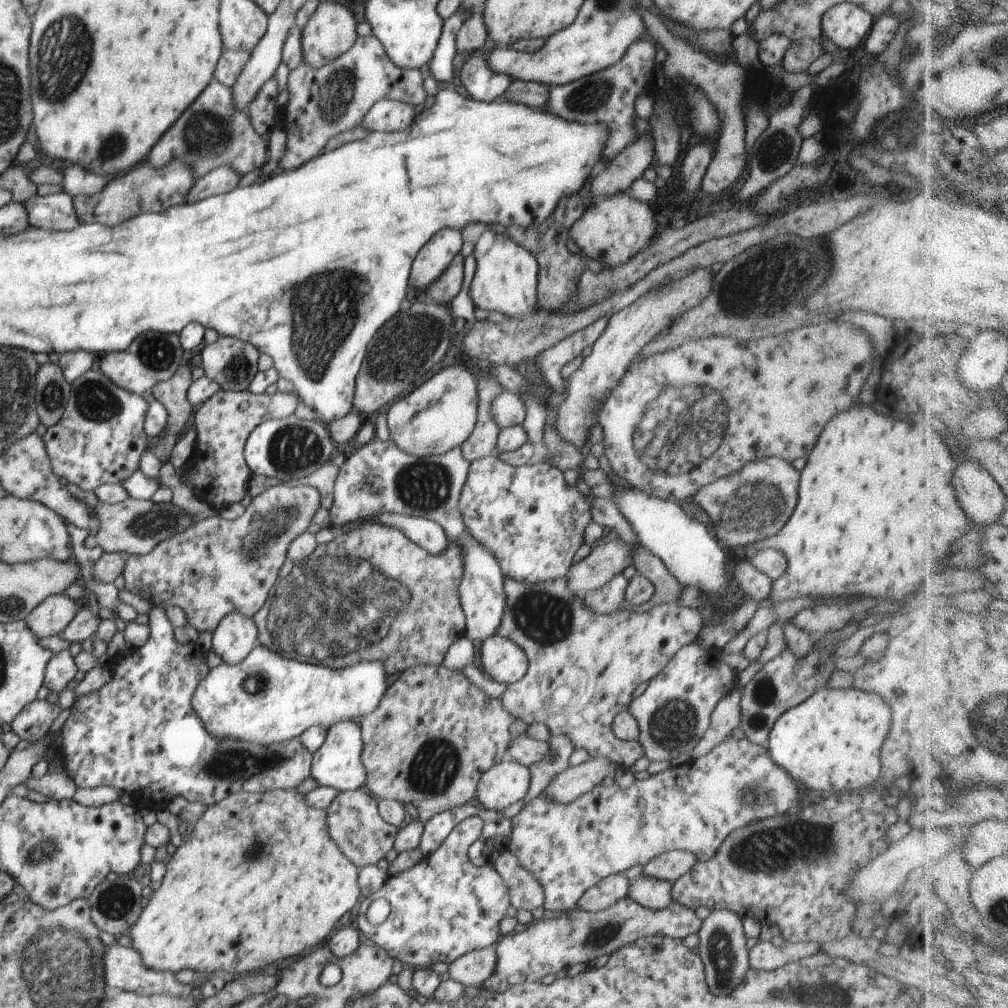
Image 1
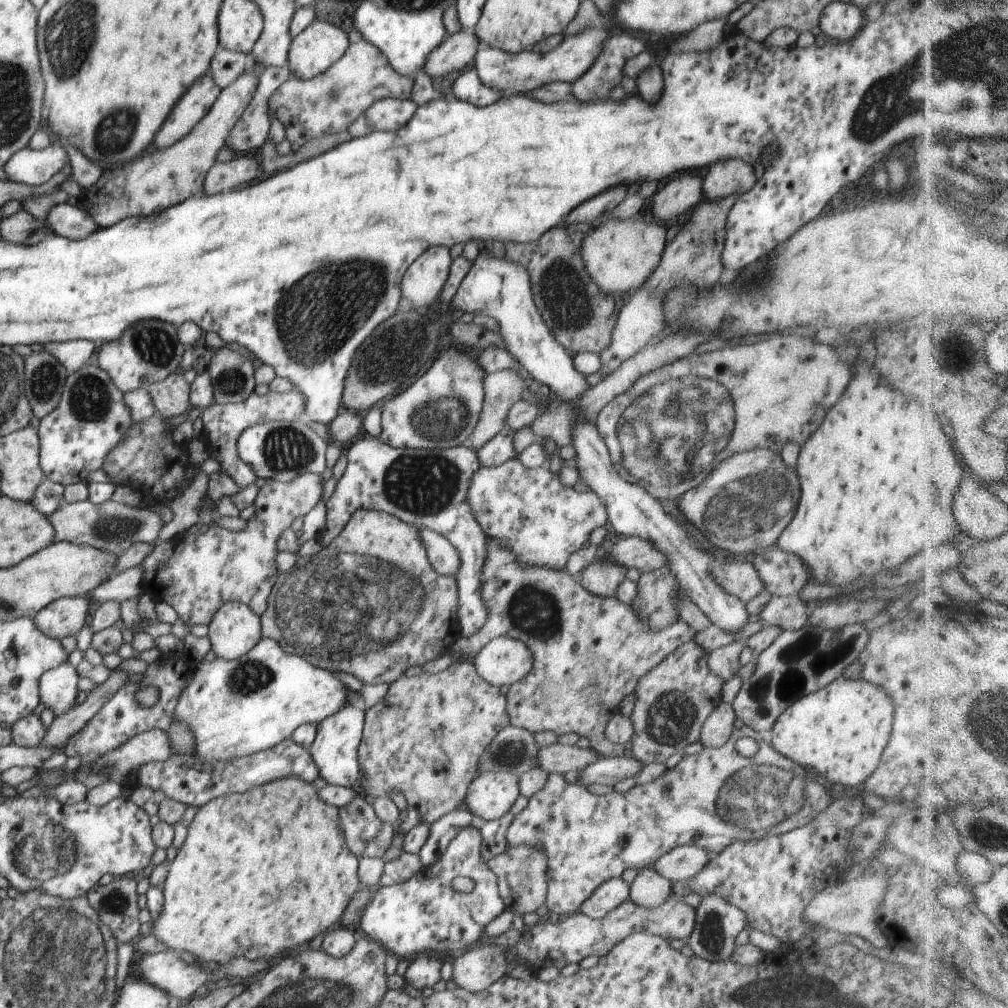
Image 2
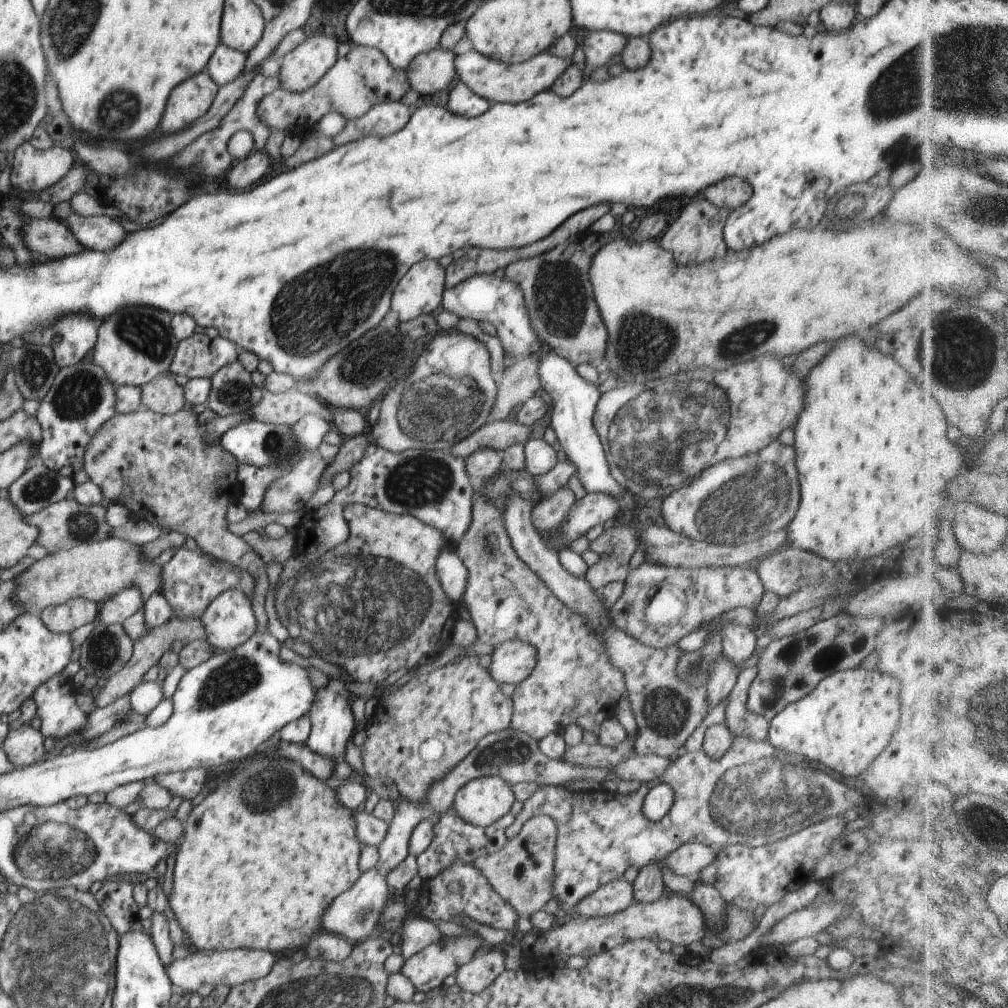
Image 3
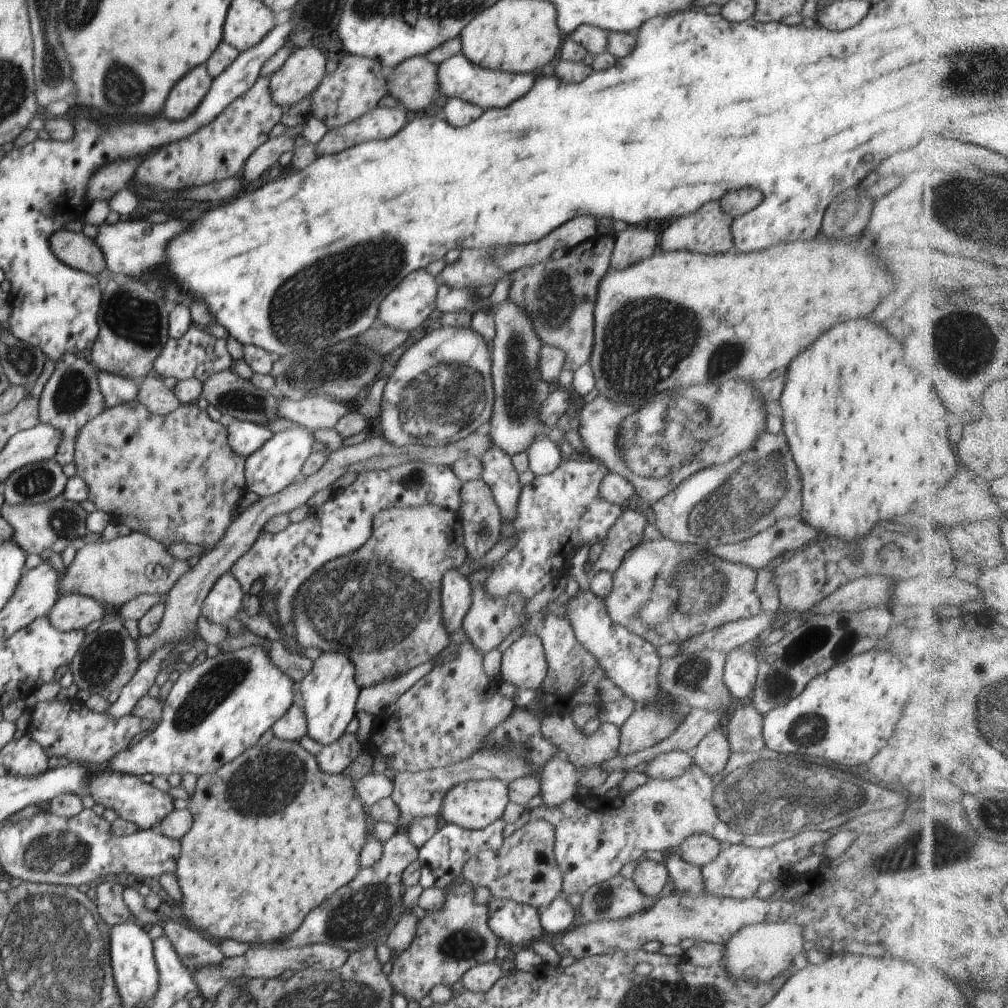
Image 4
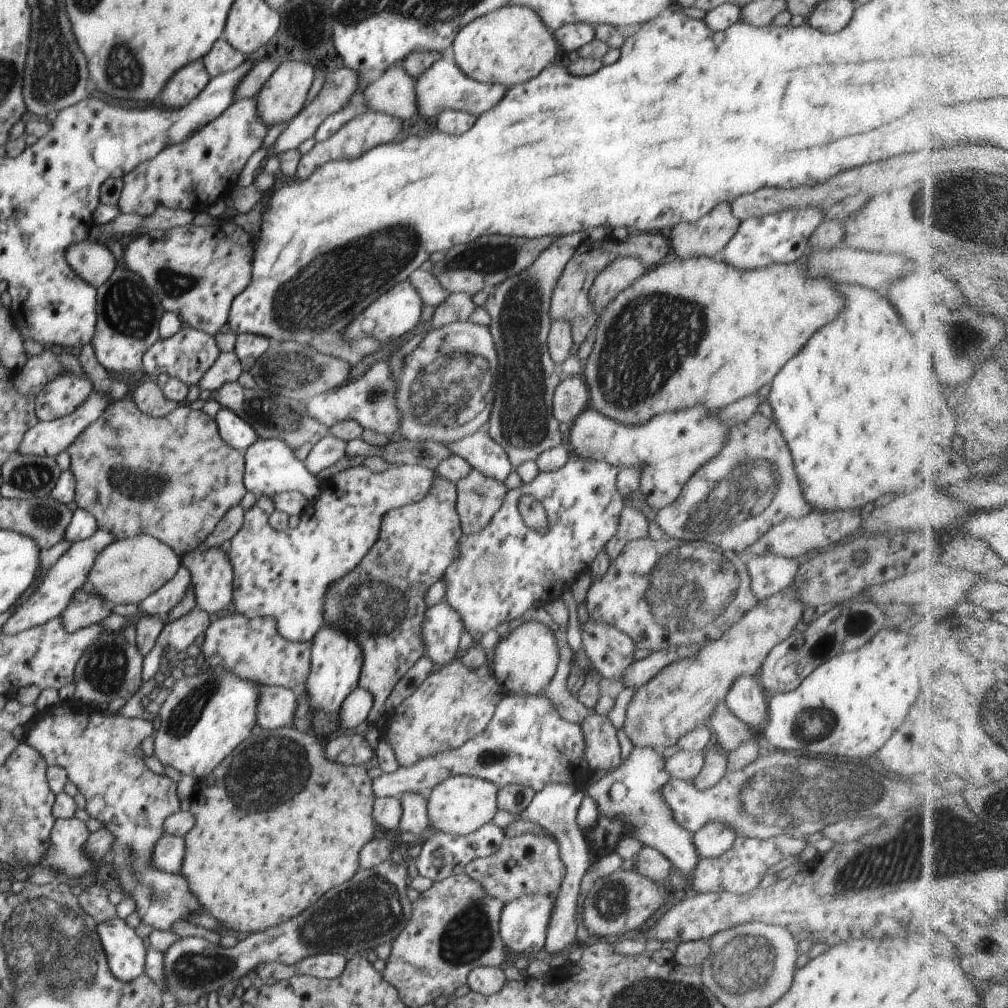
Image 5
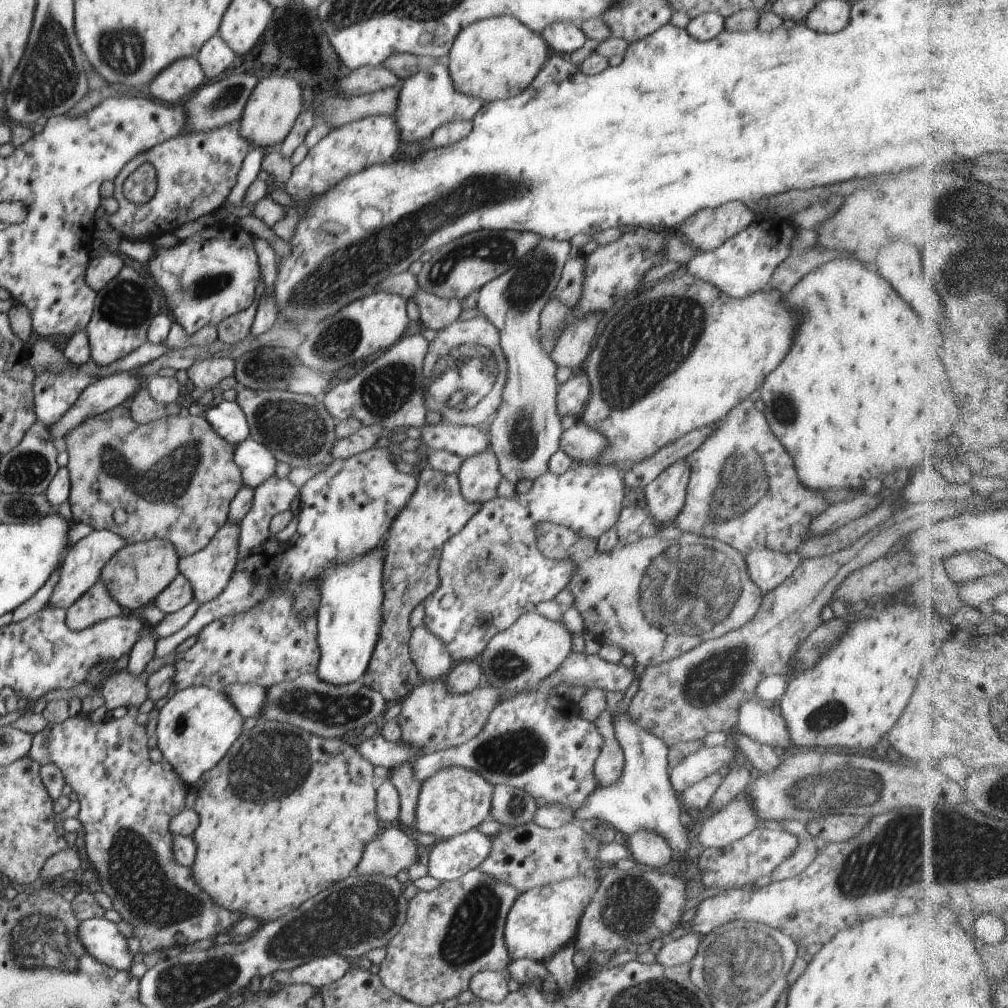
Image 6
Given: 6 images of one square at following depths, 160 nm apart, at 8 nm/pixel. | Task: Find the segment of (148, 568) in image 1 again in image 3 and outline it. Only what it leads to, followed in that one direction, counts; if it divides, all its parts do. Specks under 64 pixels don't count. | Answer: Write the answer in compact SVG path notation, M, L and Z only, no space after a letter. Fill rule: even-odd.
M318 454L306 455L266 491L260 508L263 512L292 512L303 506L319 488L319 478L327 462ZM183 547L178 549L170 562L162 566L162 587L159 592L168 600L173 616L201 620L206 608L210 606L210 602L220 594L230 589L239 590L252 600L256 594L256 588L258 588L256 578L248 570L232 566L230 562L218 560L214 556L208 556L202 548L188 550Z

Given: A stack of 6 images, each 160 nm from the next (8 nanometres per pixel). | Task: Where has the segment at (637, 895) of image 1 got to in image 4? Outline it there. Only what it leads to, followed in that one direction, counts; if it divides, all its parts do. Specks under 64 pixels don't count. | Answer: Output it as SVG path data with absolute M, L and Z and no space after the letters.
M640 858L631 878L648 898L657 899L668 882L666 865L647 858Z

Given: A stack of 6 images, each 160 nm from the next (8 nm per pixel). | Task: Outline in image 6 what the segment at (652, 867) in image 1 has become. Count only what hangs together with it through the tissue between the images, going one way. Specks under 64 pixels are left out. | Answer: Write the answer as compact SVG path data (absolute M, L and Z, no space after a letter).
M741 793L729 806L704 820L698 840L704 848L724 848L753 832L757 823L752 800Z

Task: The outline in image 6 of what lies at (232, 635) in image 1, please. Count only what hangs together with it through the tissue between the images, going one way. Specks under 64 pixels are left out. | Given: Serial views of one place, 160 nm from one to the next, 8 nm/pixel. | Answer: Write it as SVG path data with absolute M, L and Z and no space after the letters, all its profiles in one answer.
M226 522L210 540L210 544L203 550L180 558L177 563L179 573L190 582L193 599L200 605L213 601L220 596L228 586L238 563L238 536L240 536L240 525Z

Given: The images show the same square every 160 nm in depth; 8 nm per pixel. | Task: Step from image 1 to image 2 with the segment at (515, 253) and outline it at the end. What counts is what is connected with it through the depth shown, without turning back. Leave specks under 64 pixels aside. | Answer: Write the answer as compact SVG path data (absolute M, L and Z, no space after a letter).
M490 246L480 250L452 300L453 306L460 314L492 316L498 322L506 351L530 372L532 383L546 384L562 402L578 402L590 386L586 376L574 368L573 356L554 339L536 309L528 268L493 254Z

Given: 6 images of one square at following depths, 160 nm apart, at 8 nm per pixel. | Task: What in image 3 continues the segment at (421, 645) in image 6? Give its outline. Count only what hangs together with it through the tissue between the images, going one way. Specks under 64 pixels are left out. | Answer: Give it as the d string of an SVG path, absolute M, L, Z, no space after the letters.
M451 546L442 548L442 552L438 554L435 568L436 576L446 596L460 606L466 591L468 570L464 562L460 560L457 550Z

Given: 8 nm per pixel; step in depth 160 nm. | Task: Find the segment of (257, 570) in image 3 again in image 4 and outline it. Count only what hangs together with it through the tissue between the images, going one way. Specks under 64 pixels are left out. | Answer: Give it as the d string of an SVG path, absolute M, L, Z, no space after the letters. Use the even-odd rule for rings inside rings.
M134 400L134 402L120 403L114 405L113 407L106 408L98 416L95 416L92 420L90 420L90 422L87 422L80 431L78 431L78 434L75 438L75 453L73 460L76 466L77 475L82 478L82 480L84 480L84 482L88 485L89 497L87 499L90 500L90 502L94 503L94 506L96 506L97 510L102 510L102 512L106 512L106 514L111 515L114 522L124 523L131 529L131 532L140 531L144 534L147 534L148 536L151 536L153 539L156 539L158 542L165 544L166 547L169 547L174 543L192 543L199 547L198 550L200 553L200 550L203 550L204 547L207 548L207 552L210 551L211 548L222 538L222 535L226 532L226 529L232 522L231 512L236 510L236 502L238 502L238 499L241 498L240 494L242 494L242 488L244 488L245 484L245 458L241 457L238 453L235 453L232 450L232 447L228 442L227 427L225 421L215 421L206 410L201 410L200 408L198 408L196 402L181 403L178 408L175 408L172 412L170 412L170 414L164 416L158 416L154 413L151 413L142 403L138 403L136 402L136 400ZM275 640L268 653L272 663L293 680L293 688L298 692L300 681L312 670L313 662L304 655L286 651L282 643Z

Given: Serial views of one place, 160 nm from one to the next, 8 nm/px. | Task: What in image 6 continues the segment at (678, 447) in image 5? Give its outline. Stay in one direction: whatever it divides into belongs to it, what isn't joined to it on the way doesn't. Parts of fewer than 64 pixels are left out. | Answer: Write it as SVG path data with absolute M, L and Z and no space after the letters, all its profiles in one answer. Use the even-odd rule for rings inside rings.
M579 419L571 426L565 426L564 432L560 438L560 449L576 462L593 463L602 457L602 452L606 450L606 446L610 444L610 440L586 426ZM685 458L676 460L675 464L668 466L662 474L658 474L650 484L644 488L644 496L646 497L647 512L652 514L653 522L657 525L669 525L684 507L687 494L687 486L690 478L690 464Z

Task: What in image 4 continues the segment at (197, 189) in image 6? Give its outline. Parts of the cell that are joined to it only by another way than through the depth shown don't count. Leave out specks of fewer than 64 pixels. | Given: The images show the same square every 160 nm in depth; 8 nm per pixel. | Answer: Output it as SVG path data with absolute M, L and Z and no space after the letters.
M258 77L257 81L242 96L239 96L232 104L229 104L222 114L219 114L210 124L197 130L185 139L170 143L159 148L146 156L133 174L133 184L151 187L152 189L163 189L164 191L184 191L190 187L202 187L208 183L217 183L228 177L236 177L242 174L245 162L250 155L262 146L269 138L268 134L278 122L280 122L284 109L280 108L271 99L269 89L269 78Z

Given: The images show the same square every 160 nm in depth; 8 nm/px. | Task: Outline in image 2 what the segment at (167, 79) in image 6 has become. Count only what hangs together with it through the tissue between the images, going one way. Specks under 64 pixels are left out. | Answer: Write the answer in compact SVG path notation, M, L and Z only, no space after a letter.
M210 73L196 80L178 100L166 122L162 124L160 132L154 140L158 150L169 148L192 132L198 122L210 112L210 108L221 94Z

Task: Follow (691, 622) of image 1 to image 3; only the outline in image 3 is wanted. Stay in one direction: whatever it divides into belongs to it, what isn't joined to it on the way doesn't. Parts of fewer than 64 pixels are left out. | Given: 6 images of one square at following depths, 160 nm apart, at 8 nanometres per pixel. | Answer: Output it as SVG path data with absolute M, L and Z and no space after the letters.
M475 492L472 512L470 526L456 550L468 570L463 602L477 632L477 640L481 644L496 647L502 640L519 639L532 644L537 650L536 667L516 686L511 696L511 728L532 736L538 742L550 734L562 733L570 724L580 726L583 731L598 734L602 722L617 712L620 698L627 697L624 674L616 666L612 666L602 636L590 630L588 622L580 614L570 612L570 608L558 600L548 586L518 558L506 532L503 516L498 512L498 506L486 500L484 494Z

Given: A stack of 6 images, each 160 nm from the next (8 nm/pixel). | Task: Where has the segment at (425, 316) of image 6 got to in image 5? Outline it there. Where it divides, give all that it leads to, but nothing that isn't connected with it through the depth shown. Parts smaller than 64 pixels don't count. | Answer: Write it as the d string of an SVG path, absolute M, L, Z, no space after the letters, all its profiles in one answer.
M449 293L436 308L432 317L432 329L439 329L456 321L468 321L476 308L472 296L466 293Z

